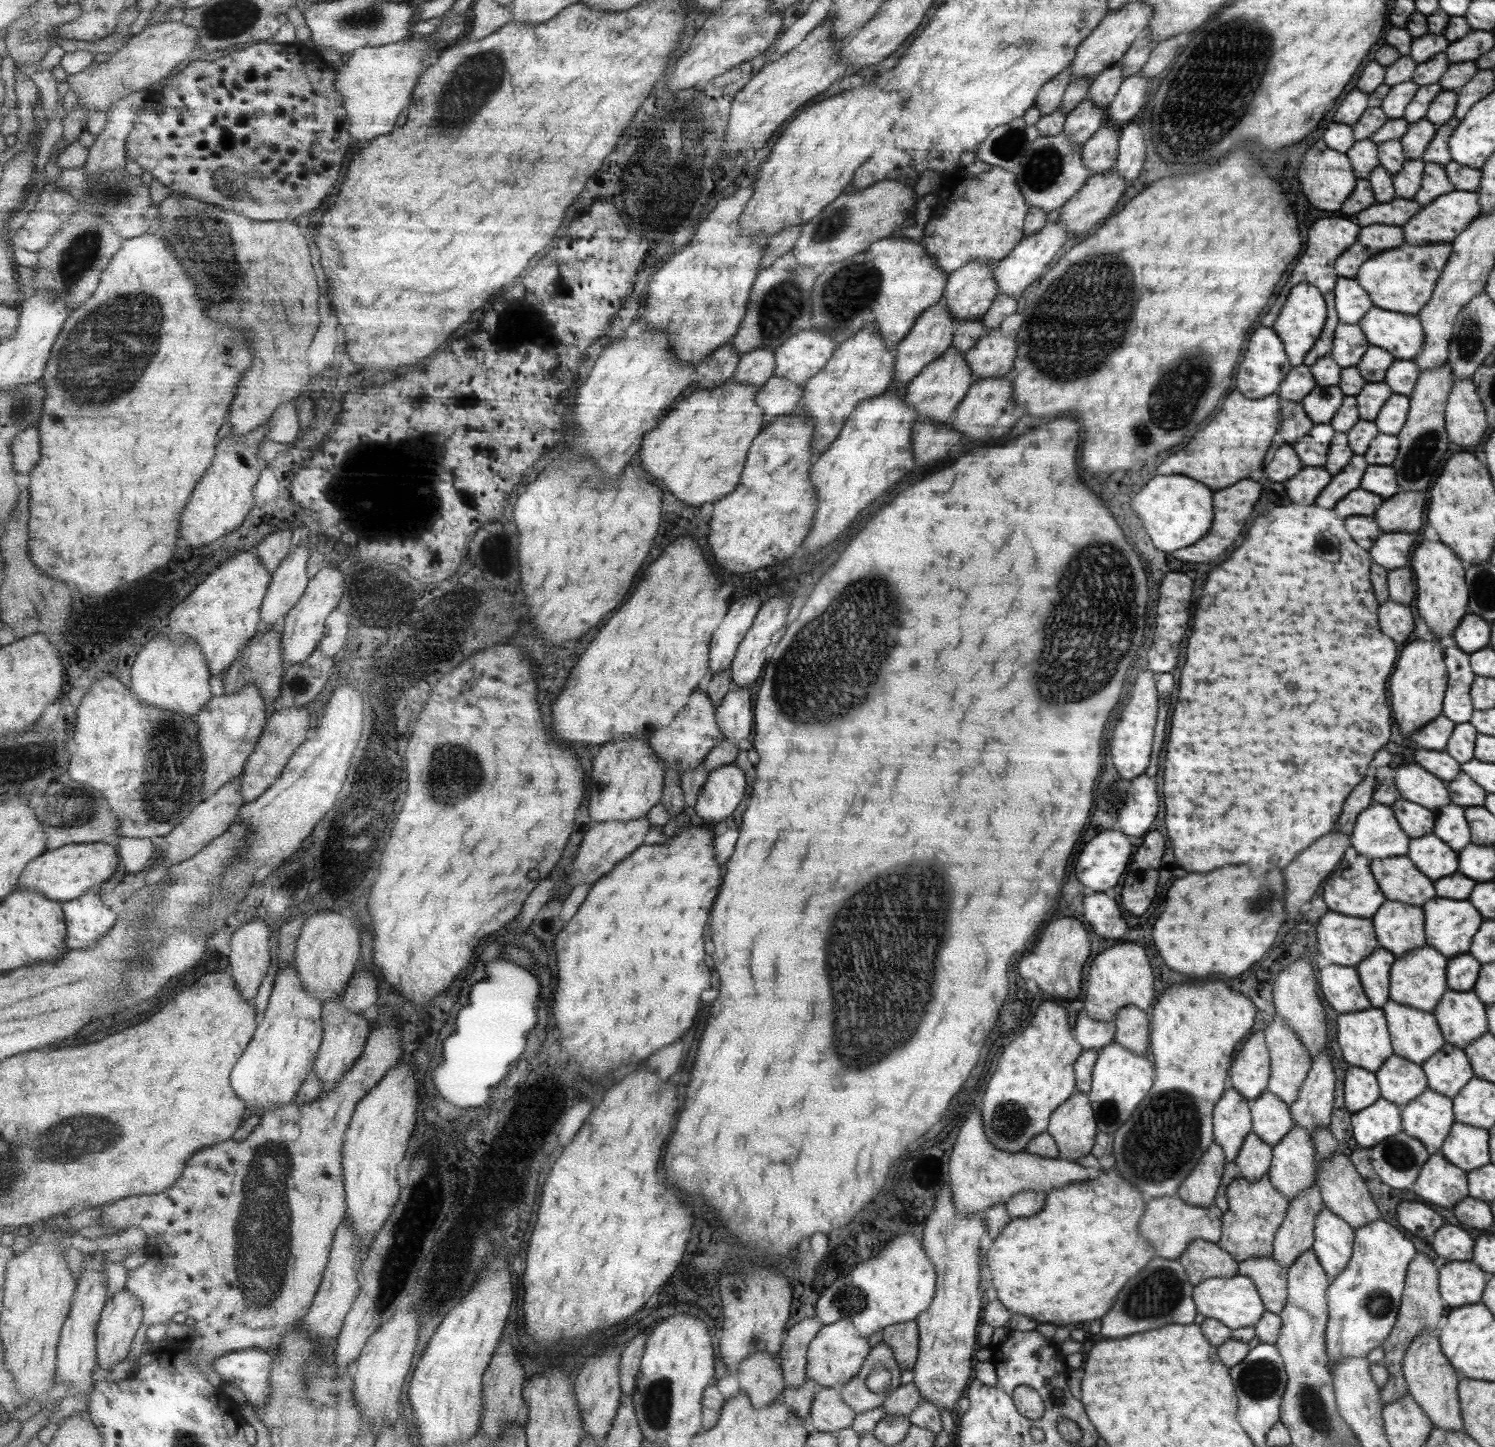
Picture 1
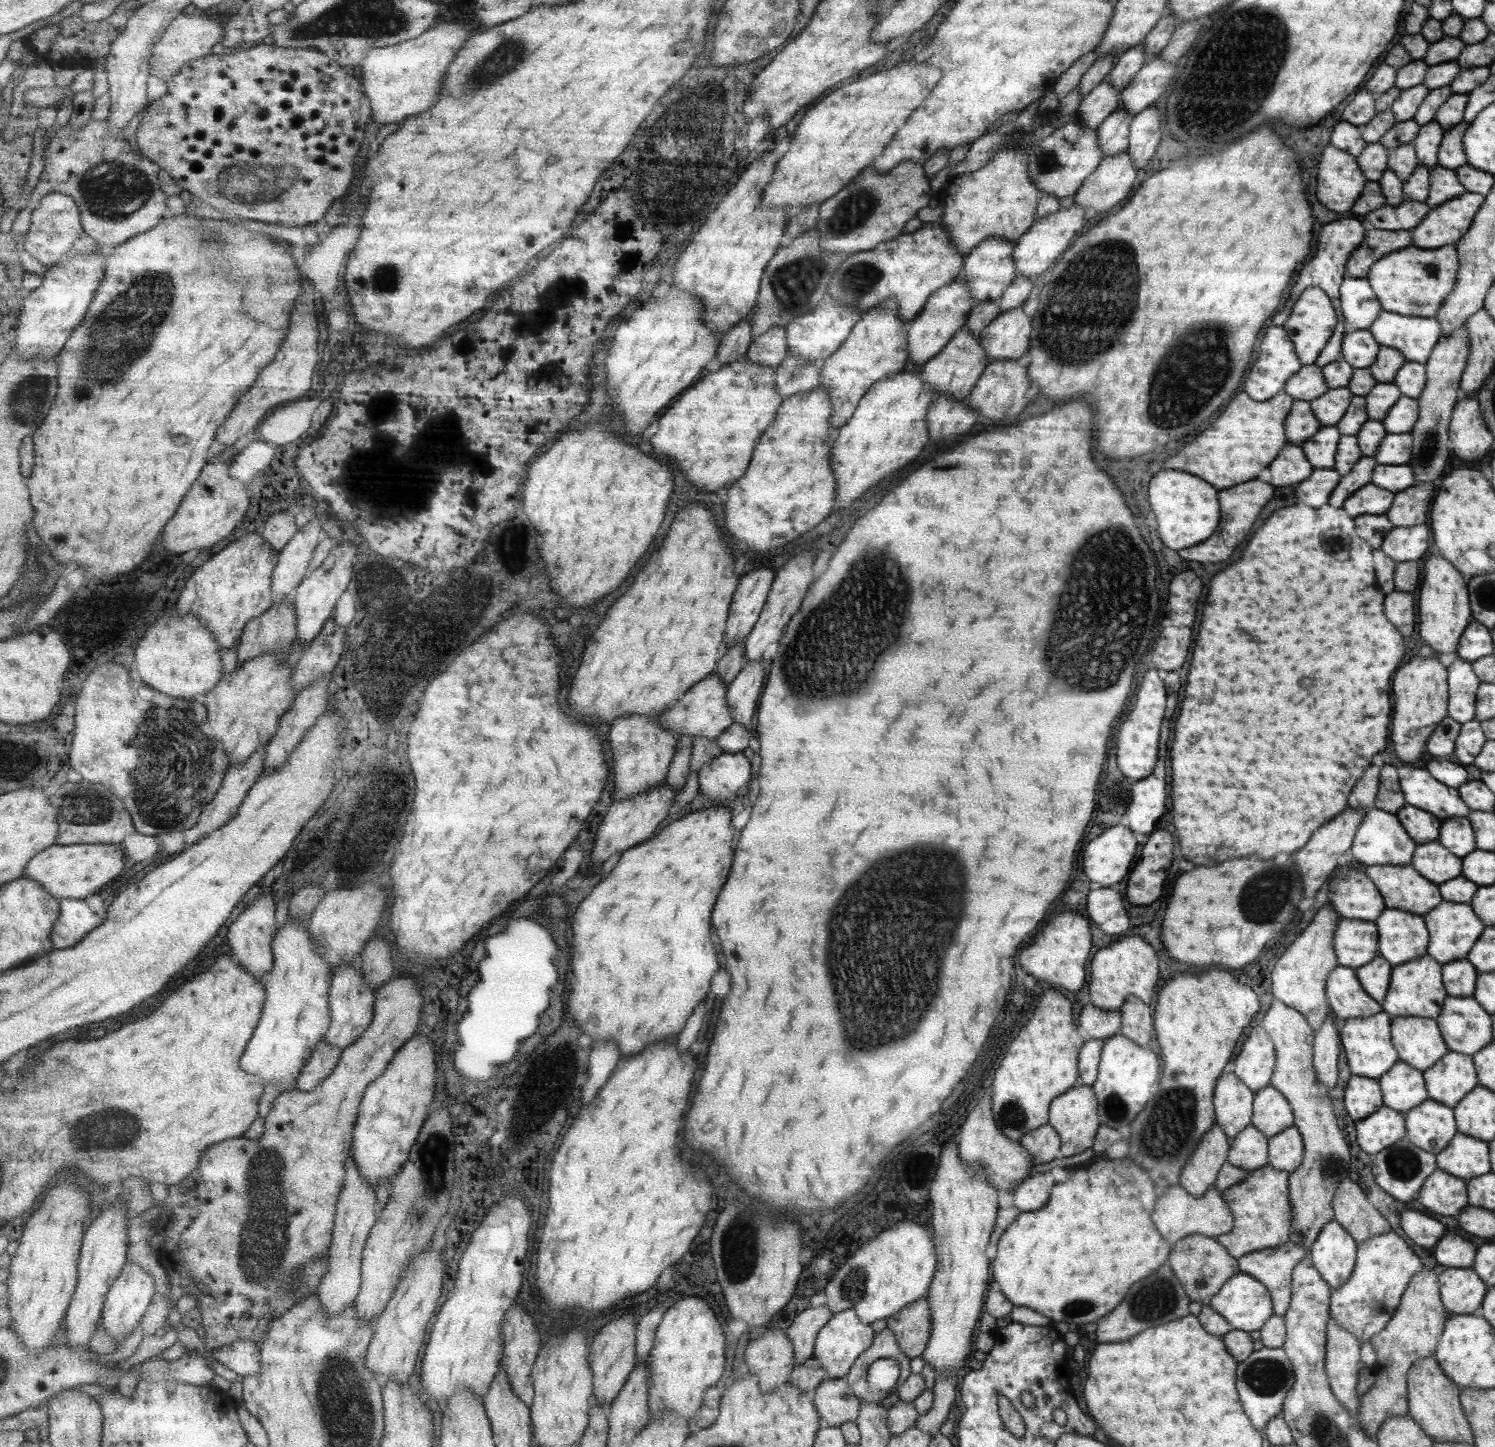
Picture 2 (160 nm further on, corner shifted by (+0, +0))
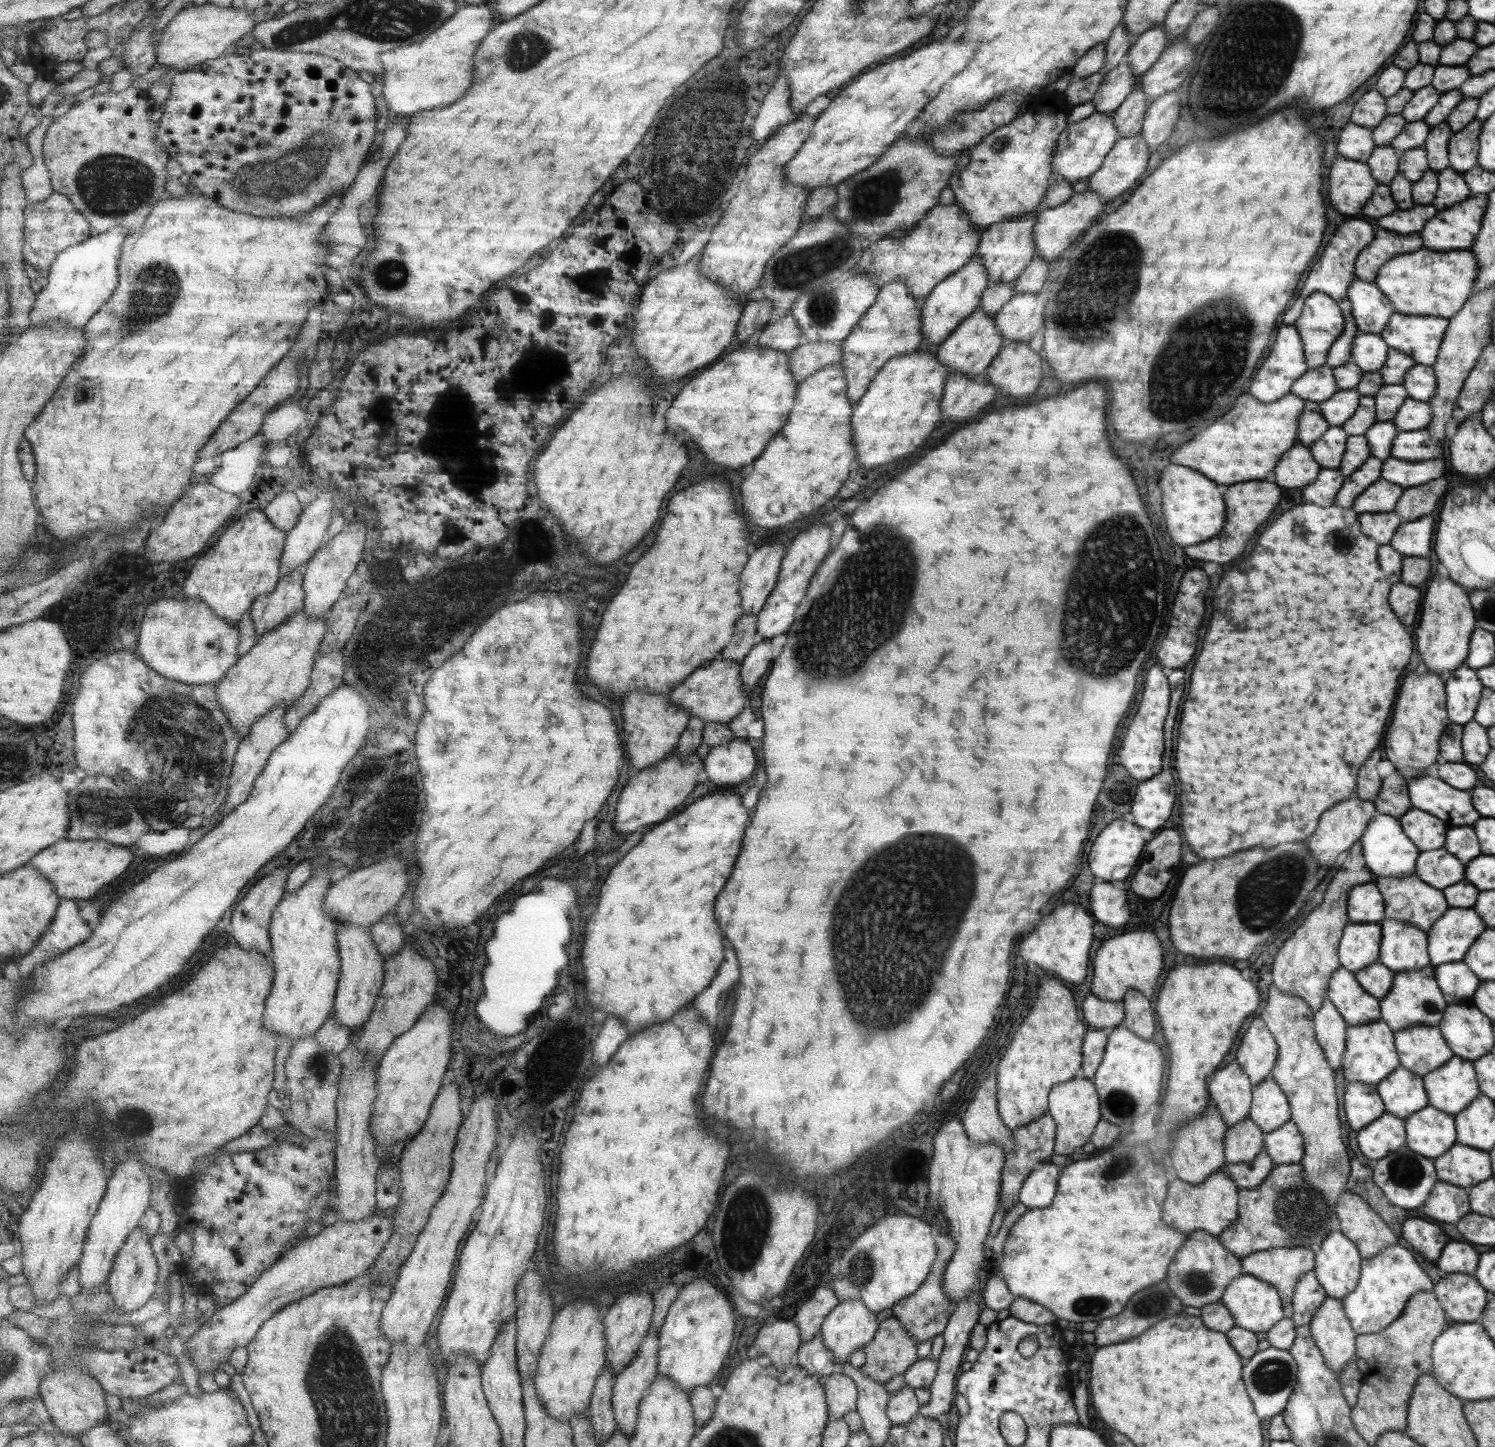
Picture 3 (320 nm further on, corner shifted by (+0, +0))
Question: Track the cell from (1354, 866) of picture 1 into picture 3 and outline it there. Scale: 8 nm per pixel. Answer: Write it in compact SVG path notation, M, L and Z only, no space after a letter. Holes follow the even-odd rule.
M1372 882L1354 886L1348 894L1347 915L1353 923L1379 923L1384 918L1383 895Z

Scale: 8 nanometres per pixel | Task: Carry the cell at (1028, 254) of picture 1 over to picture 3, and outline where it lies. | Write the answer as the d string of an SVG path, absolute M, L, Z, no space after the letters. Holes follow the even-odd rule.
M1086 189L1082 193L1073 193L1067 202L1051 209L1042 209L1036 215L1036 224L1033 225L1032 237L1036 246L1036 255L1043 257L1047 262L1053 262L1061 250L1065 250L1085 228L1094 225L1095 216L1103 210L1103 200L1092 190Z

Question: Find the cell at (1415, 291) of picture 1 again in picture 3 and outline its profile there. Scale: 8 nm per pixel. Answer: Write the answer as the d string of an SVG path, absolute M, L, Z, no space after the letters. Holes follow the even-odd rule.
M1416 250L1385 262L1374 284L1398 313L1450 319L1473 293L1478 269L1477 260L1469 250Z

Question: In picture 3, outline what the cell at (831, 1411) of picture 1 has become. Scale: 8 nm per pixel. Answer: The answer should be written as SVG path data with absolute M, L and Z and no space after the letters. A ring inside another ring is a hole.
M836 1370L822 1379L825 1398L828 1399L829 1420L841 1419L845 1413L856 1410L856 1398L859 1392L856 1383L848 1375Z

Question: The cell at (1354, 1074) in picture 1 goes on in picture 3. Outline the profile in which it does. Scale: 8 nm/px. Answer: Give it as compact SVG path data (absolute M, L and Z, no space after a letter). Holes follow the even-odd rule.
M1346 1082L1342 1108L1347 1125L1357 1133L1384 1114L1384 1103L1376 1087L1361 1082Z

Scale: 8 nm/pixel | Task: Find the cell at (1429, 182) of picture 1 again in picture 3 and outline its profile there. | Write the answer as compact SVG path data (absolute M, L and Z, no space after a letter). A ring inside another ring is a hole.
M1447 168L1437 173L1437 192L1431 206L1438 212L1443 211L1465 201L1470 195L1471 191L1464 182L1463 174Z

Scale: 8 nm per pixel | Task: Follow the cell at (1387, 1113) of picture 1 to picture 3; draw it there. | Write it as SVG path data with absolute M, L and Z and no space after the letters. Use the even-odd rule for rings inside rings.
M1384 1113L1377 1121L1356 1133L1356 1144L1365 1158L1379 1161L1403 1147L1407 1141L1406 1135L1407 1132L1403 1132L1403 1120Z

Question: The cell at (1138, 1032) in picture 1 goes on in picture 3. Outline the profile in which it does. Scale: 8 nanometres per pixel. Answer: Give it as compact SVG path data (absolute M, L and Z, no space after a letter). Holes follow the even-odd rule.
M1129 989L1122 998L1124 1004L1124 1017L1120 1022L1124 1027L1128 1027L1133 1034L1140 1036L1142 1039L1151 1038L1155 1018L1149 1000L1135 989Z

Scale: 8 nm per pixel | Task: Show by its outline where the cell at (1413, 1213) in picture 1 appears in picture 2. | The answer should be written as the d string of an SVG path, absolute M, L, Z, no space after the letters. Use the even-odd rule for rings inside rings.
M1407 1210L1405 1214L1401 1214L1400 1226L1413 1245L1428 1251L1435 1249L1441 1236L1445 1234L1443 1224L1413 1210Z

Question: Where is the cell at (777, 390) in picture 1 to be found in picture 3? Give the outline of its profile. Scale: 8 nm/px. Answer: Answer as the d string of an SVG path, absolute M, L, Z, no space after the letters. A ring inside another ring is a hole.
M841 341L836 343L806 342L795 347L789 356L792 377L799 384L816 370L839 363L844 354L841 350Z

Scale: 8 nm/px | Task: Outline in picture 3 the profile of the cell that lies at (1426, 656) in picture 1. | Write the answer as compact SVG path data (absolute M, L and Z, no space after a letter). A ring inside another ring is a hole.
M1412 672L1401 684L1401 698L1397 700L1397 710L1393 713L1393 722L1389 725L1388 735L1385 738L1385 759L1395 767L1395 772L1403 775L1411 770L1421 771L1417 776L1425 774L1425 768L1435 764L1440 748L1440 736L1447 728L1450 720L1448 712L1445 712L1445 694L1443 694L1443 682L1435 673L1415 674Z

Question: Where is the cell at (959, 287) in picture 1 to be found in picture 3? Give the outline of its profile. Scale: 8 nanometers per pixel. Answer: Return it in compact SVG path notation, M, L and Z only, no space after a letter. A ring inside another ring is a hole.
M1039 206L1037 209L1033 209L1031 213L1025 213L1023 217L991 224L988 228L981 230L980 242L977 245L975 257L983 263L985 271L988 272L990 284L1013 282L1024 273L1029 262L1037 254L1032 230L1033 225L1036 224L1036 215L1042 209L1043 207Z

